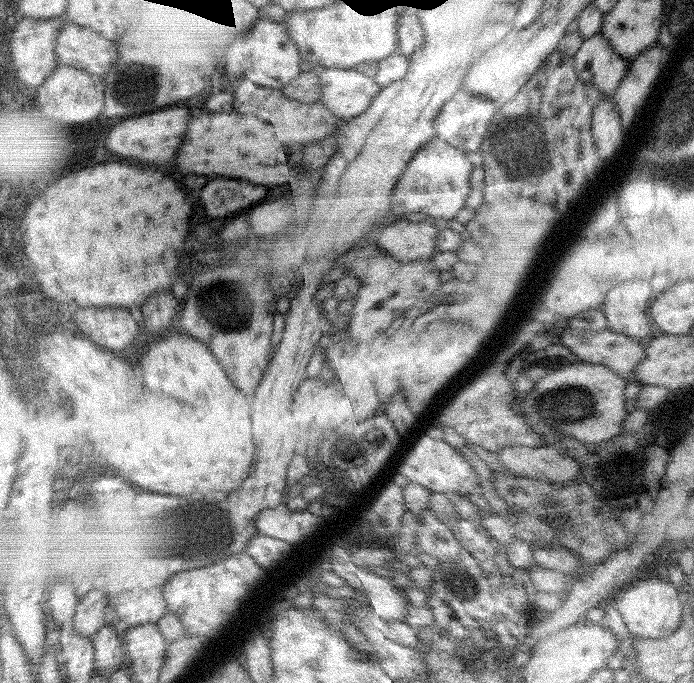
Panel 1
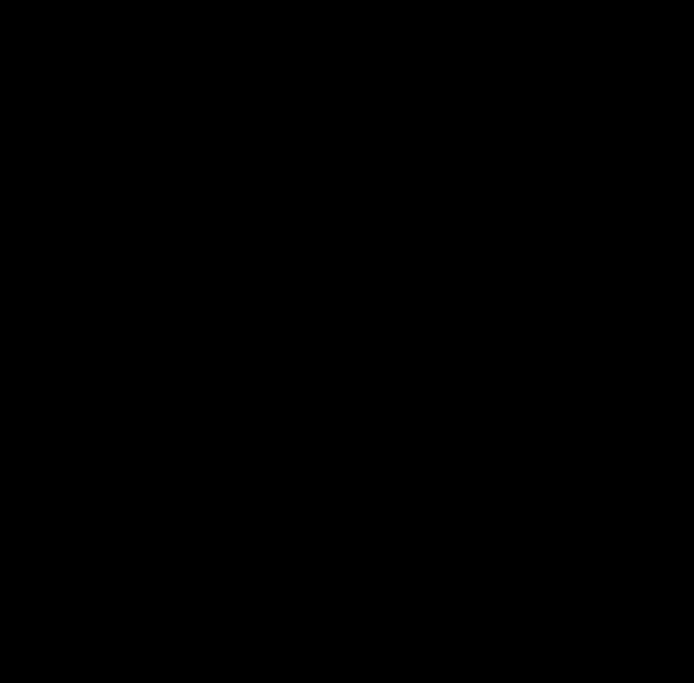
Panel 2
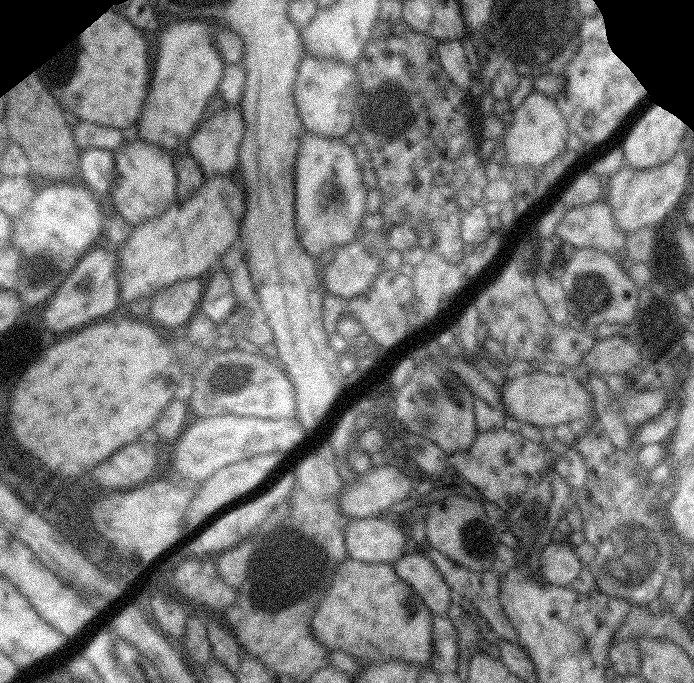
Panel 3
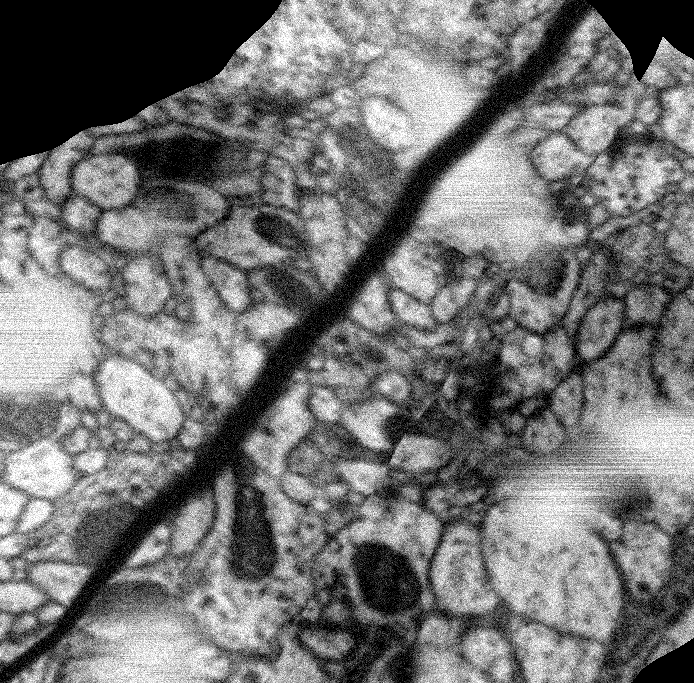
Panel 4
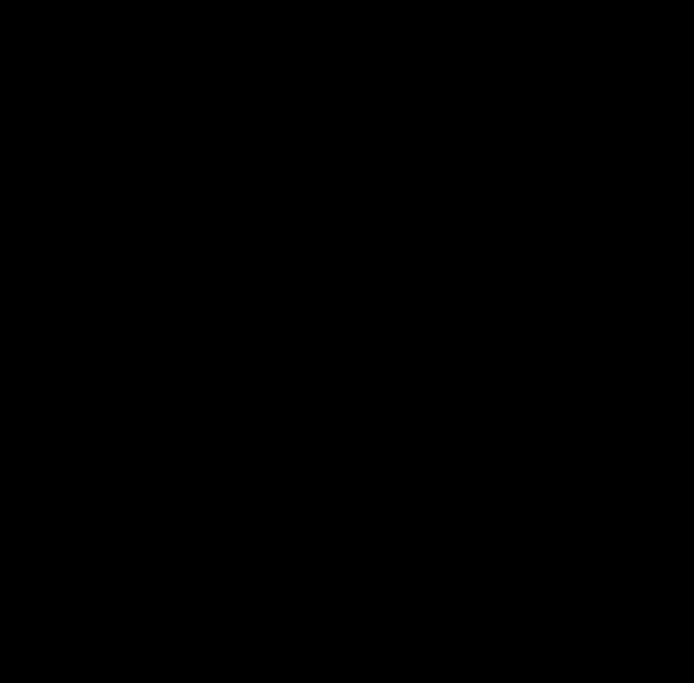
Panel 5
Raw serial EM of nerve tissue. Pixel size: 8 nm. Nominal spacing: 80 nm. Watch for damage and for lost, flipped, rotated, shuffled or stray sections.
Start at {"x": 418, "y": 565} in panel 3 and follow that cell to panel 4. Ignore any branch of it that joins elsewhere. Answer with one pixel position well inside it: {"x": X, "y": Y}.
{"x": 595, "y": 332}

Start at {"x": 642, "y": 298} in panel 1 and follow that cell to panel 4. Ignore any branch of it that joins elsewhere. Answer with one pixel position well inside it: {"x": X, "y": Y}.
{"x": 146, "y": 289}

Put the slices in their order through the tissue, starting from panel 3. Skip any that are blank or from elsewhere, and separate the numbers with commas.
3, 1, 4

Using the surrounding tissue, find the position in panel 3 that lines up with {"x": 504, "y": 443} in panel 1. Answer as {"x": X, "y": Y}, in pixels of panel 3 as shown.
{"x": 575, "y": 353}

